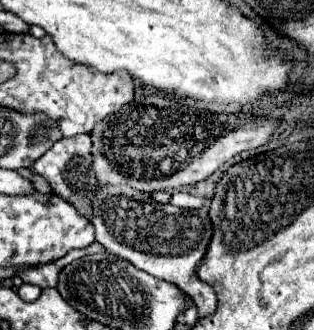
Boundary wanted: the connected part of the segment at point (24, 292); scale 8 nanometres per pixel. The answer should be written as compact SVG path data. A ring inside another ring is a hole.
M21 284L19 290L17 290L17 294L19 294L19 298L23 302L35 302L39 298L39 294L41 294L41 288L33 286L33 284Z

